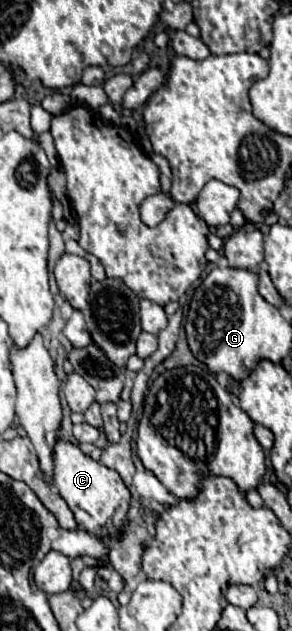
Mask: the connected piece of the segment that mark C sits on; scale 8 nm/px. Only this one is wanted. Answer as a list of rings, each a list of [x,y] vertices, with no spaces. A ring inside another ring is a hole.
[[[57,439],[53,447],[53,483],[59,491],[59,495],[67,501],[69,509],[75,515],[75,521],[83,525],[85,531],[103,537],[103,535],[115,535],[123,527],[125,513],[129,509],[129,489],[121,481],[119,473],[97,463],[89,455],[85,455],[77,445]]]

